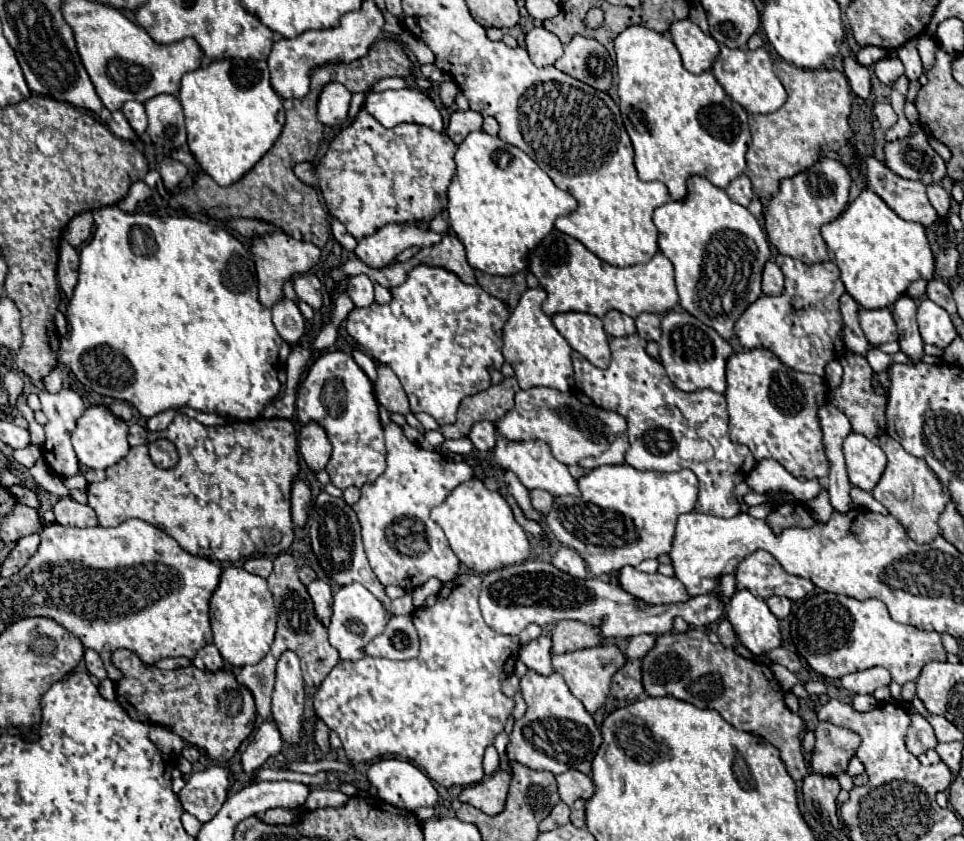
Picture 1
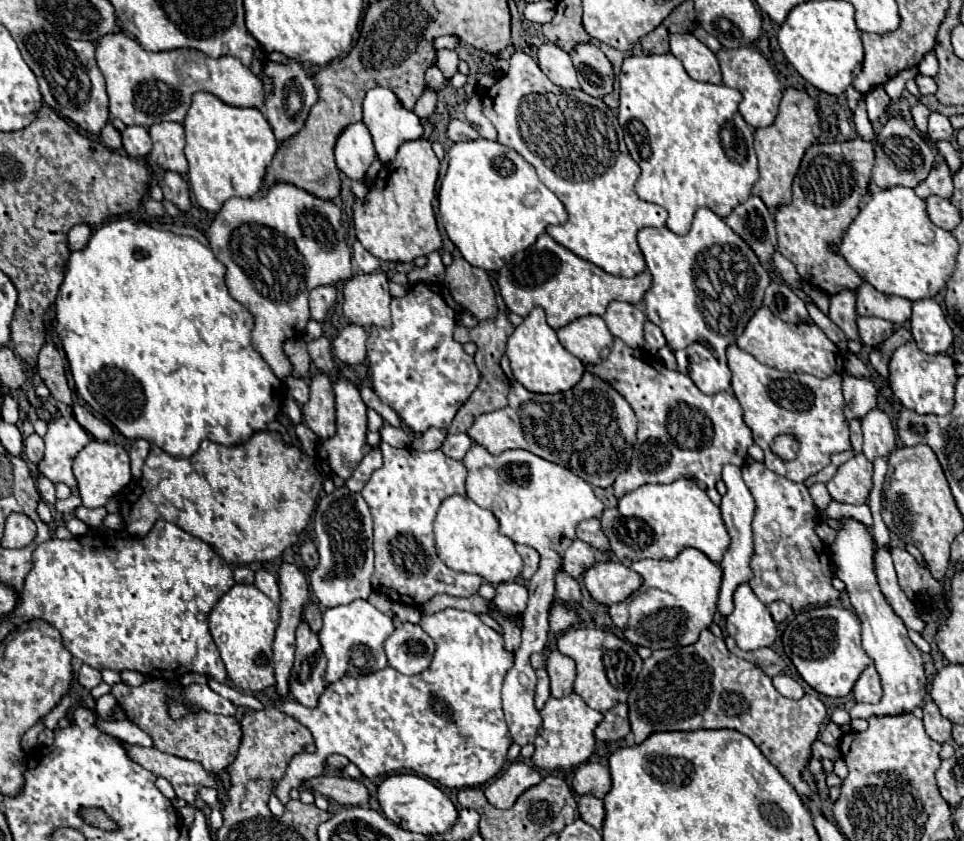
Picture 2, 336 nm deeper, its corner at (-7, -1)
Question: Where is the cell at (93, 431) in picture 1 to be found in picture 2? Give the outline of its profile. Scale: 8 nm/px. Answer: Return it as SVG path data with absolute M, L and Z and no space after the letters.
M92 439L74 459L74 475L78 479L78 489L82 497L82 505L86 507L100 507L106 505L108 499L118 493L124 485L130 483L132 473L130 473L130 459L128 451L122 445L116 443L106 443Z

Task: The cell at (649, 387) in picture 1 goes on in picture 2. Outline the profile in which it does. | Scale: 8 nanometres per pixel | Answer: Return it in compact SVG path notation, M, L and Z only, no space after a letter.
M614 339L612 353L606 361L586 365L586 371L608 381L630 403L638 417L638 441L634 445L632 463L616 477L616 497L644 483L672 483L680 477L700 483L702 489L712 489L720 481L724 465L742 467L746 463L748 447L754 441L742 421L742 407L732 393L704 395L692 379L680 371L632 357L632 347L620 339Z

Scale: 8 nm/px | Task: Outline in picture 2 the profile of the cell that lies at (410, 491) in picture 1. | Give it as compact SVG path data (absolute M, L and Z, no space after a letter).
M380 443L384 465L372 473L362 489L362 497L374 517L374 575L372 587L396 603L420 607L438 593L470 597L480 587L478 575L452 571L440 561L434 549L432 523L444 499L458 493L464 495L466 467L438 451L394 449Z

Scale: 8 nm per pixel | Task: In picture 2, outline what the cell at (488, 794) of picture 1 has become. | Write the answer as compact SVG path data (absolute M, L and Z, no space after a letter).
M514 761L484 787L484 795L490 805L498 809L510 809L526 789L538 785L540 781L542 775L538 773L538 769L522 761Z

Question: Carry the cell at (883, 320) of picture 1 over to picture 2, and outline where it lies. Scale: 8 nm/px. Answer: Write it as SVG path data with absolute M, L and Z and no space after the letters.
M858 317L858 331L860 331L864 345L876 347L892 335L894 325L886 319L878 319L878 317Z

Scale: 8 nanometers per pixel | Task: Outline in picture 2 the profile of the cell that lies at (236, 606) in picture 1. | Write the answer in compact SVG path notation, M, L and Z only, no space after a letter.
M236 583L212 609L208 623L228 677L244 691L262 691L276 683L272 669L272 641L280 609L254 585Z

